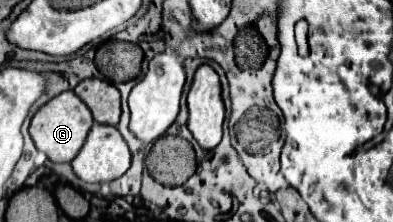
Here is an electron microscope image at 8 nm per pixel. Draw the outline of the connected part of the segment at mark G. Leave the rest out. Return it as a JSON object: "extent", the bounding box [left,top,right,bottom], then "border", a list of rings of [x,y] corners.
{"extent":[29,92,95,162],"border":[[[61,92],[59,96],[55,96],[53,100],[49,100],[37,110],[37,114],[31,120],[29,134],[35,146],[41,152],[45,152],[51,162],[71,162],[81,150],[81,146],[85,144],[85,138],[93,124],[95,120],[89,108],[75,96],[75,92]]]}

